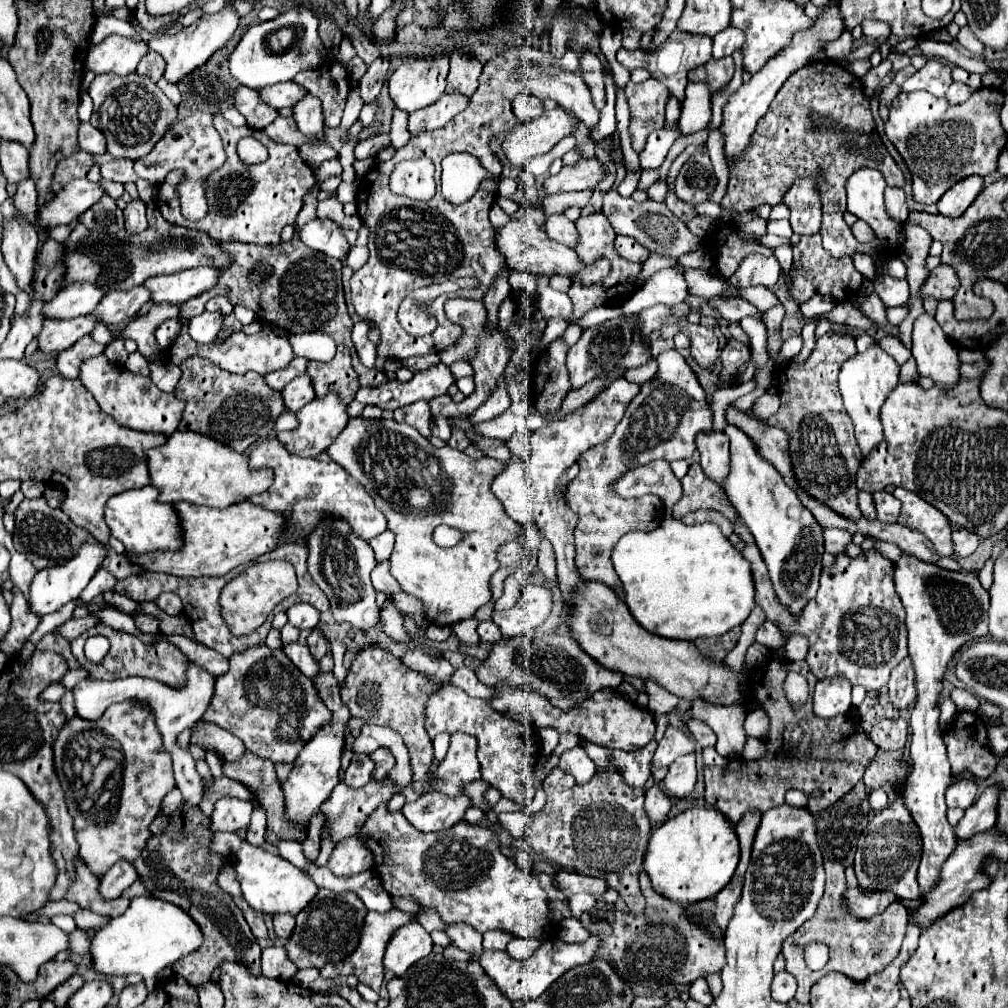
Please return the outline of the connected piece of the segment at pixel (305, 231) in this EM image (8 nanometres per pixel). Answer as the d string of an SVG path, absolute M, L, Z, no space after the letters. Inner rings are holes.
M313 219L301 229L301 241L329 257L343 259L349 253L349 243L341 237L339 227L329 219Z

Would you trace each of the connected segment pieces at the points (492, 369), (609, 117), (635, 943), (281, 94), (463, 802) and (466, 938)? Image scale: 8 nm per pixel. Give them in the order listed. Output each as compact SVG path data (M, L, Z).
M449 299L445 303L445 315L451 323L457 323L463 329L463 333L461 333L461 339L457 339L457 343L449 345L445 351L439 353L441 361L469 361L473 365L473 369L477 369L479 381L477 381L475 391L469 397L465 397L461 403L453 403L453 399L449 395L443 395L443 397L431 399L429 407L431 407L433 417L439 417L439 415L441 417L467 417L471 411L475 411L489 397L489 393L495 387L495 381L505 371L505 367L515 351L515 345L501 327L489 325L485 305L479 299Z
M605 70L607 77L605 79L606 105L600 111L600 121L595 129L589 133L589 139L597 142L604 136L611 135L616 130L615 101L616 89L608 70Z
M645 869L641 871L641 889L647 897L645 913L633 915L615 911L607 915L607 921L613 925L613 933L601 939L595 957L607 959L621 975L627 977L627 981L651 989L669 983L693 983L697 977L721 973L721 967L725 965L723 943L709 937L697 923L689 921L683 915L681 905L665 899L665 895L657 895Z
M285 81L285 83L277 83L273 87L265 87L259 93L261 93L261 99L275 109L293 107L293 103L301 101L307 95L307 91L301 85L297 85L295 81Z
M433 791L433 795L425 793L417 801L405 803L401 813L409 819L413 827L417 827L423 833L429 833L459 823L471 805L473 803L467 795L449 797Z
M445 923L445 933L455 947L471 951L473 961L477 961L483 947L481 947L481 935L477 931L473 931L473 927L469 927L465 923Z

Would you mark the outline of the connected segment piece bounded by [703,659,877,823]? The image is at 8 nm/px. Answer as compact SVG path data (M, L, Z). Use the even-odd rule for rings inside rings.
M771 659L767 665L755 667L749 673L749 697L747 703L749 705L759 705L767 717L769 717L769 731L761 737L761 743L767 747L765 757L761 757L759 761L747 763L743 759L737 761L737 765L725 765L725 767L703 767L705 773L705 803L719 809L723 815L727 815L727 819L731 823L737 823L741 819L741 815L749 809L759 809L759 811L767 811L773 807L783 805L783 797L787 789L801 789L807 795L807 807L813 813L819 813L821 809L833 805L835 801L839 801L849 789L855 787L855 783L863 777L863 769L867 767L867 763L873 759L877 747L869 741L869 737L865 735L861 723L857 717L853 715L843 715L843 717L833 717L833 719L821 719L813 713L812 694L815 683L815 675L805 675L809 681L809 698L801 709L791 709L785 707L789 705L785 695L783 695L783 677L787 675L787 671L791 671L789 665L783 665L781 659Z

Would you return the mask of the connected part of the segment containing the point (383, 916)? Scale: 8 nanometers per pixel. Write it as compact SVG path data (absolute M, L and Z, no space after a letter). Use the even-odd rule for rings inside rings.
M391 909L391 911L385 911L385 913L377 913L377 911L369 911L367 917L365 917L365 925L361 929L361 941L359 941L359 947L341 963L337 965L325 965L321 969L321 977L329 979L329 977L339 977L339 975L355 975L361 983L369 985L371 989L379 991L381 983L383 983L383 975L385 975L385 967L383 967L383 955L385 955L385 947L389 943L389 939L393 937L393 933L403 927L403 923L409 923L413 921L415 915L413 913L405 913L405 911L399 911L399 909Z

